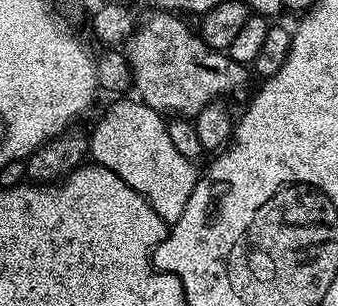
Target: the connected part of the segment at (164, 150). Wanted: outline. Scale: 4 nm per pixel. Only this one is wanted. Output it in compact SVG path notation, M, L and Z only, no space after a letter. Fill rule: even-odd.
M127 98L116 99L119 101L96 122L95 129L90 129L90 159L105 166L105 170L113 170L113 174L117 174L117 178L121 178L125 186L133 186L133 190L137 190L137 194L147 199L149 206L153 206L155 213L170 226L177 223L185 211L185 202L189 202L189 194L193 194L195 183L199 181L200 169L195 169L196 161L182 157L177 146L173 146L173 138L169 138L167 120L157 110L153 110L138 98L123 99Z

